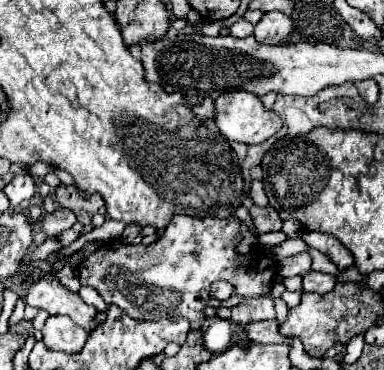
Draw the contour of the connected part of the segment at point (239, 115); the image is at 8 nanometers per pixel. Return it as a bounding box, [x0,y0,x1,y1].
[214,91,282,145]

